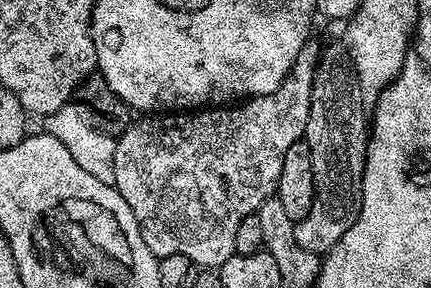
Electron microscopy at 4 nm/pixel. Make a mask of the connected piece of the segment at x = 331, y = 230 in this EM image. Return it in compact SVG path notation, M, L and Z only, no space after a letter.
M345 43L321 49L312 82L312 106L304 139L312 150L312 206L304 218L294 222L294 237L304 250L319 254L330 251L352 226L362 205L362 179L368 139L368 104L360 90L358 75Z

